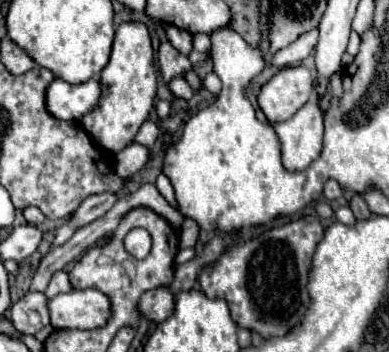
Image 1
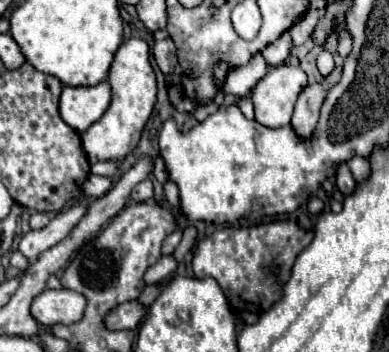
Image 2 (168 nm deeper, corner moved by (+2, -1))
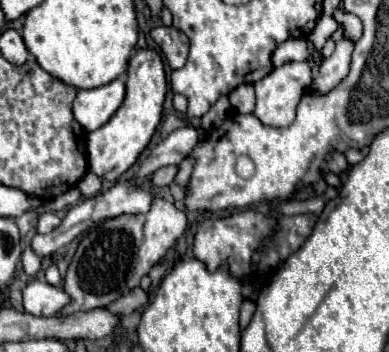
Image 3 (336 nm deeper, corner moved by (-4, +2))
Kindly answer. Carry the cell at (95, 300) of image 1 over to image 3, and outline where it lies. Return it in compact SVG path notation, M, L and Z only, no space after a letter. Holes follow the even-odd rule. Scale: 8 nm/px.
M34 280L24 288L24 310L32 316L56 316L66 304L70 304L70 296L64 288L56 288L44 280Z

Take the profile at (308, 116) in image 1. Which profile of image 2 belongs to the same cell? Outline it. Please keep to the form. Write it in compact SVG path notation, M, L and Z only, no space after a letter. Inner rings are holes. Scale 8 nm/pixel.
M338 52L333 54L335 65L330 75L324 75L318 83L312 83L312 85L306 85L306 89L300 93L298 101L296 101L296 107L294 107L294 115L292 115L292 125L296 129L296 133L306 139L312 135L316 123L318 123L318 117L320 117L320 107L326 99L326 93L328 93L328 87L334 87L338 81L340 81L340 75L342 75L342 67L344 64L344 58L340 57Z

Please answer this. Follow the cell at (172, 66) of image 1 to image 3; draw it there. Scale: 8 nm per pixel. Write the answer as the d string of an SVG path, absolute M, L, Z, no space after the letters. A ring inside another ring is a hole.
M158 26L150 34L156 40L156 44L162 48L162 54L166 56L170 68L182 68L188 56L188 38L172 26L170 28Z

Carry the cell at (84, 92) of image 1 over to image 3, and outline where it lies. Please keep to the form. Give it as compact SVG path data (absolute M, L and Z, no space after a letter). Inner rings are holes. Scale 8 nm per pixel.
M112 80L106 86L92 90L78 90L76 100L72 104L74 118L88 132L100 128L108 122L108 118L118 110L124 100L124 82Z

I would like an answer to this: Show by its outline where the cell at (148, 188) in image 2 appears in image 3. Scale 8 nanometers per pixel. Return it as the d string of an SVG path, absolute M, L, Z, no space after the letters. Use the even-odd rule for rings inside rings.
M166 166L166 168L160 168L160 170L152 176L150 186L152 186L152 188L162 188L162 186L168 186L168 184L174 180L176 172L178 172L178 166Z

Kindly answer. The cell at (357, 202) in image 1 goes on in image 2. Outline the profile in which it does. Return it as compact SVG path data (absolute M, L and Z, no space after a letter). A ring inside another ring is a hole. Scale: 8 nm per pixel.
M346 163L336 167L336 187L342 191L342 195L350 195L356 189L356 181L354 181L350 169L346 167Z

